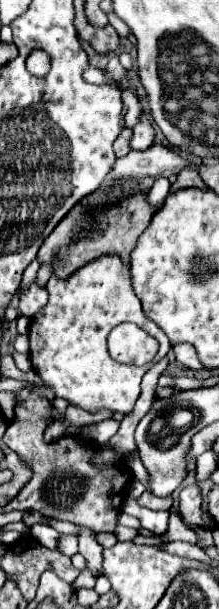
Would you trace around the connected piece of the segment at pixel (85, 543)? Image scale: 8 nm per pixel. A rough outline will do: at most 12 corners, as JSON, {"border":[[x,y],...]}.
{"border":[[79,526],[79,552],[87,568],[101,574],[101,544],[87,526]]}

